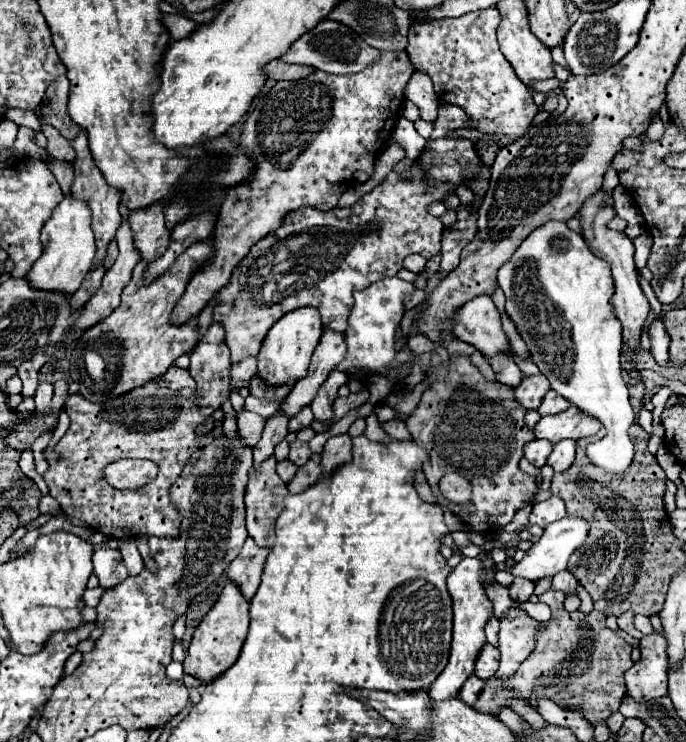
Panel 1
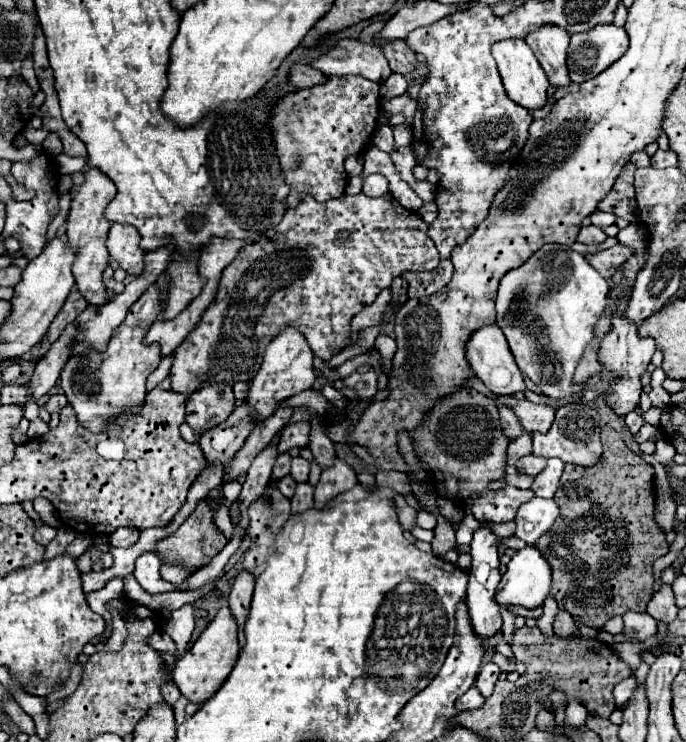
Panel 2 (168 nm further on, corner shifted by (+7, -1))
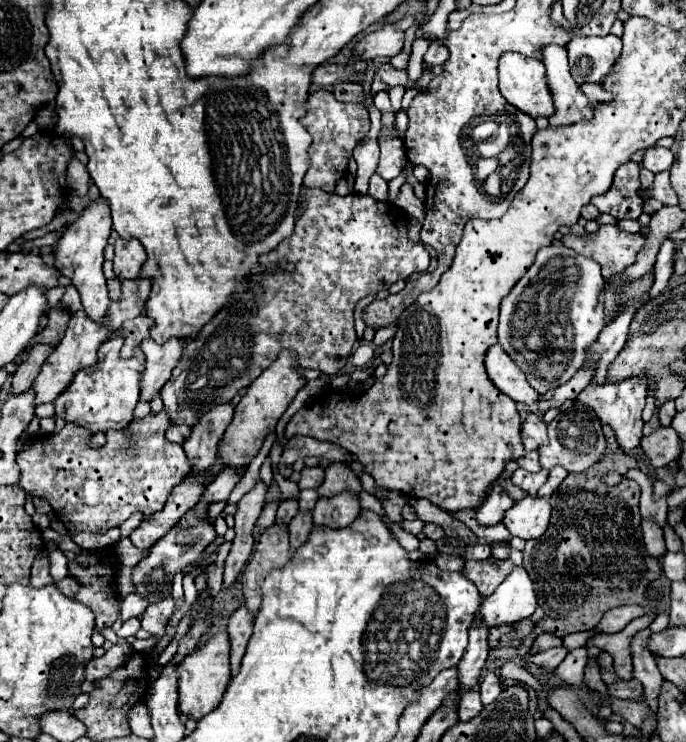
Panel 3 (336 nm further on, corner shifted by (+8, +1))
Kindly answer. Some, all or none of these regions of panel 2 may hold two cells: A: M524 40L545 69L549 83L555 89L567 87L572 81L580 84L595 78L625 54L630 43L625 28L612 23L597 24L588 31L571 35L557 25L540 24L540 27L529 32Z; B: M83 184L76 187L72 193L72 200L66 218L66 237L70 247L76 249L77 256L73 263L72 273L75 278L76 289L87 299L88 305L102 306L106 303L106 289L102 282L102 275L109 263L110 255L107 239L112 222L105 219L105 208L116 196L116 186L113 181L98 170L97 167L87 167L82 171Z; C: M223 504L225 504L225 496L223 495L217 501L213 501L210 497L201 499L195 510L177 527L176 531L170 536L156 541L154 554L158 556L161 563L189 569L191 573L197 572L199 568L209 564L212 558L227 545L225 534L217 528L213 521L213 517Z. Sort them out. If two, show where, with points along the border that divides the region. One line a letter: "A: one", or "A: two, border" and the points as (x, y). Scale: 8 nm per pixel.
A: two, border (570, 35), (566, 49), (565, 65), (568, 76), (572, 80)
B: one
C: one

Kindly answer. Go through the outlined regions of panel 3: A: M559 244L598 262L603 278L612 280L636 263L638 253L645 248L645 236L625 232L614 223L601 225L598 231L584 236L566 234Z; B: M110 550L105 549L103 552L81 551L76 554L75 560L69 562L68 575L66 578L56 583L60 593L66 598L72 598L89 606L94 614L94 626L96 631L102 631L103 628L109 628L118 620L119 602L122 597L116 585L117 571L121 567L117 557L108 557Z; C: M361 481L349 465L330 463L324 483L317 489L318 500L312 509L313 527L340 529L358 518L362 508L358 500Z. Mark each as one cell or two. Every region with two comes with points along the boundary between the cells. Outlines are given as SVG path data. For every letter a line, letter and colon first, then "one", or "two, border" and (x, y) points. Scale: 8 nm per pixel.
A: one
B: two, border (68, 575), (73, 577), (78, 584), (75, 598)
C: two, border (357, 495), (350, 490), (345, 490), (331, 496), (322, 496), (318, 499)

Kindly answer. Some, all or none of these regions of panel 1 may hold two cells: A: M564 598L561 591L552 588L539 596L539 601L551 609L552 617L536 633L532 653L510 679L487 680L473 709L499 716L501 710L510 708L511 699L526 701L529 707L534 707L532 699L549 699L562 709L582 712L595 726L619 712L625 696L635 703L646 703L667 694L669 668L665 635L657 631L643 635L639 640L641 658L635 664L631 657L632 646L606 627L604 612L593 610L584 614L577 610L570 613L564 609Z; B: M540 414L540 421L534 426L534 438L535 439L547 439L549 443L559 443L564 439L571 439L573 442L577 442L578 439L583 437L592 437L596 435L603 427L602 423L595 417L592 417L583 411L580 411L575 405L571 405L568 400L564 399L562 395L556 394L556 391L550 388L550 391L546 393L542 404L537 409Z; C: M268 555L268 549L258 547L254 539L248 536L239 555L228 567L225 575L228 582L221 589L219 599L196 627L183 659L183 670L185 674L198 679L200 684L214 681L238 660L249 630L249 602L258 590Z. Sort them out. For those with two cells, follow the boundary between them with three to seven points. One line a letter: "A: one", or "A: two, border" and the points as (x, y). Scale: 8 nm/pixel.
A: two, border (634, 663), (624, 673), (625, 692), (627, 695)
B: two, border (570, 403), (562, 412), (540, 417)
C: two, border (228, 581), (231, 581), (242, 596), (249, 601)

